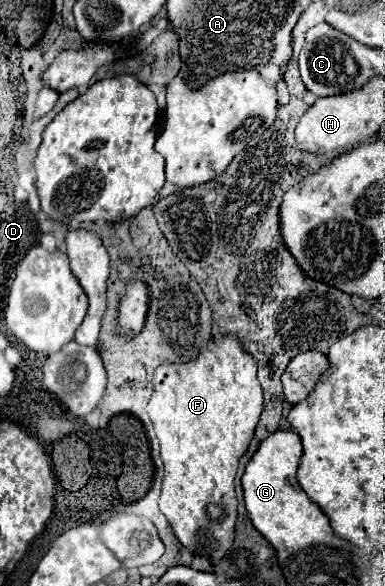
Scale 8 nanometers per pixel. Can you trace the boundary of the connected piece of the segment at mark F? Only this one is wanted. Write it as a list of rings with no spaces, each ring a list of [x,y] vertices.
[[[235,337],[211,339],[191,365],[161,365],[155,371],[155,393],[147,405],[147,413],[155,425],[165,465],[159,509],[167,517],[179,543],[193,555],[207,557],[211,565],[217,565],[227,555],[235,539],[237,497],[233,479],[241,457],[255,435],[261,411],[263,395],[257,381],[255,359],[249,353],[243,353]]]

